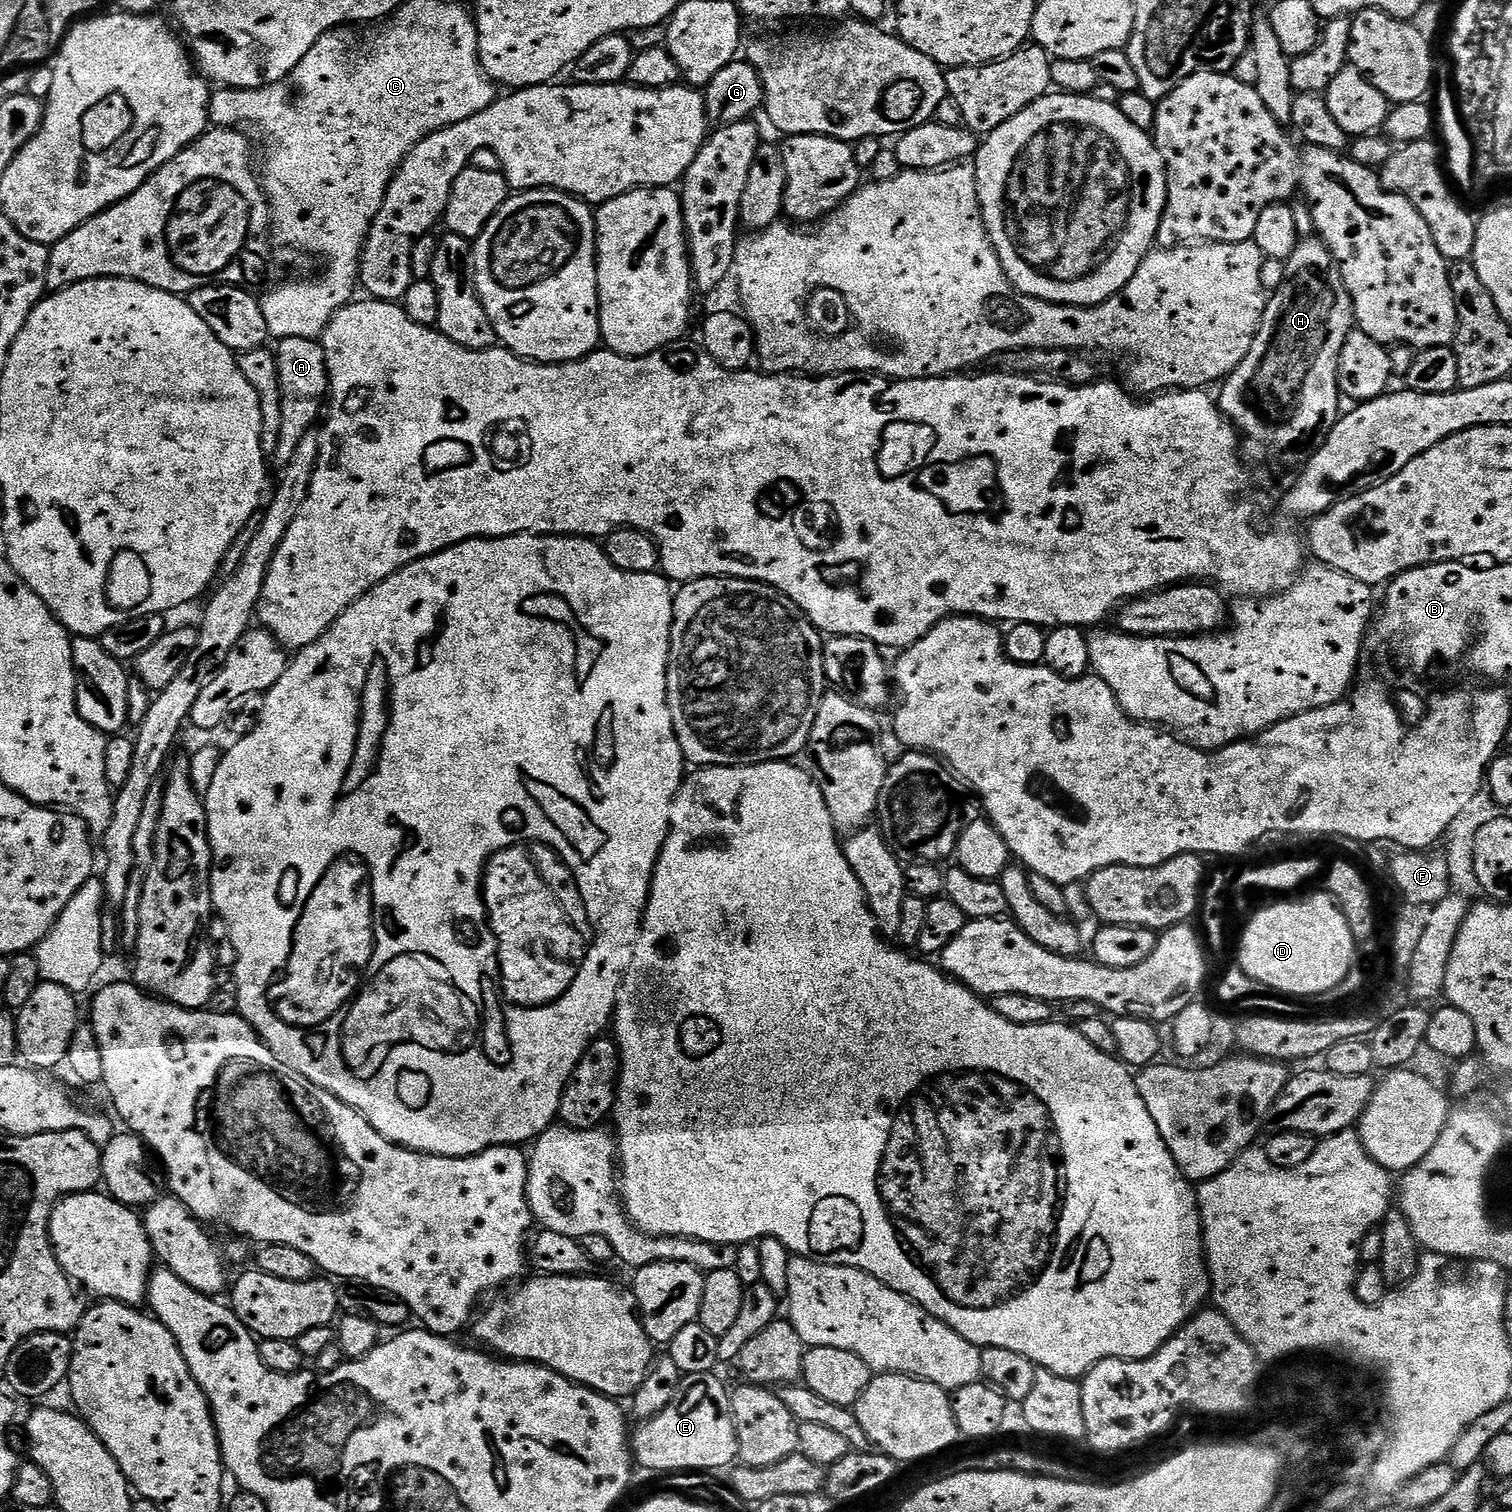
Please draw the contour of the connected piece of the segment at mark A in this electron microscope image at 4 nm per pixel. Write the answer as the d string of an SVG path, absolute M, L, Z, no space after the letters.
M286 338L279 341L274 348L276 365L278 366L278 382L280 383L280 433L276 436L277 465L283 466L294 458L298 444L306 434L317 427L316 419L321 419L322 408L316 400L329 395L328 363L324 353L324 345L319 339Z

